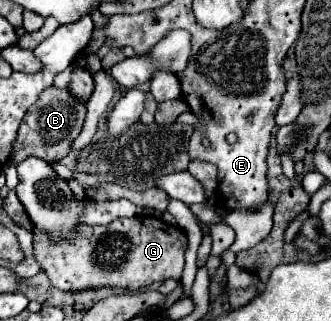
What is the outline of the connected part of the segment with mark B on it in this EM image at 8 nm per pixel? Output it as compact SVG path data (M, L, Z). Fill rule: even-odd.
M50 86L40 94L40 100L36 100L32 108L28 108L20 124L16 144L48 144L48 160L60 160L68 154L70 142L80 134L84 116L86 116L86 104L76 104L76 100L68 96L66 88L60 90Z

